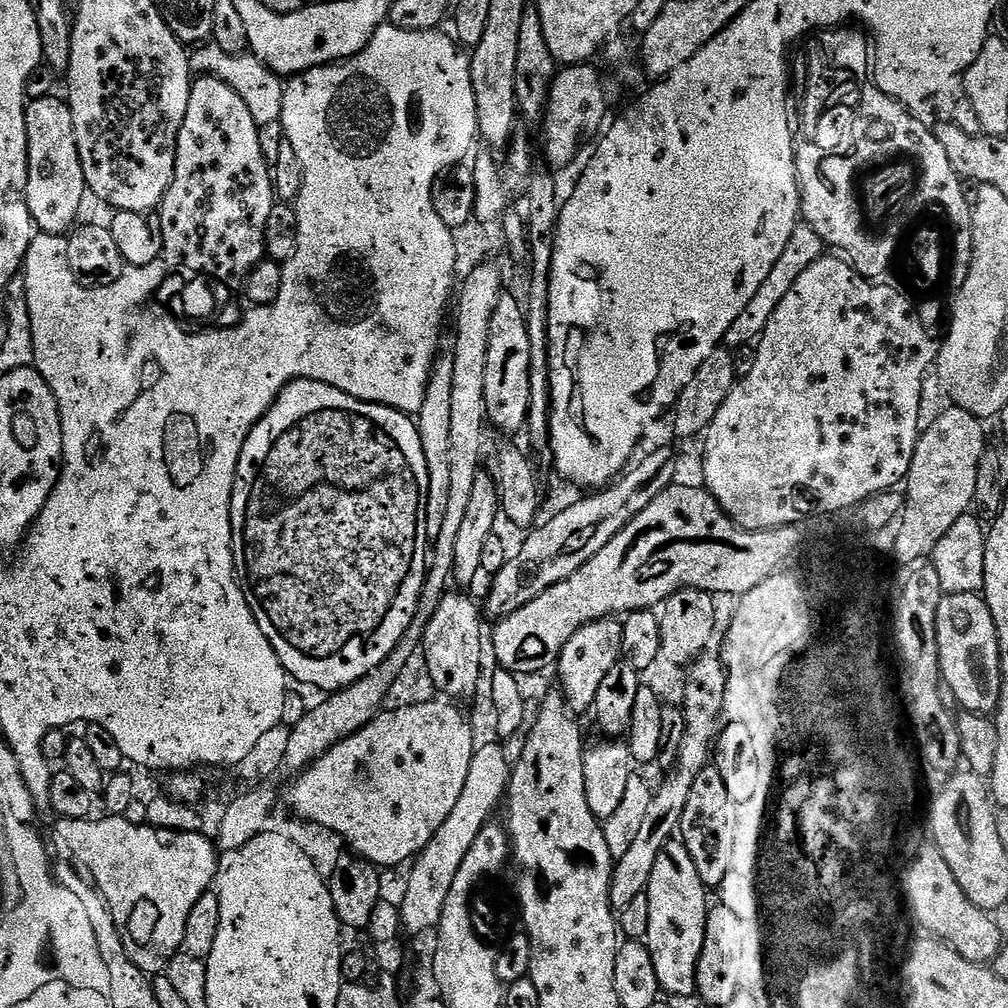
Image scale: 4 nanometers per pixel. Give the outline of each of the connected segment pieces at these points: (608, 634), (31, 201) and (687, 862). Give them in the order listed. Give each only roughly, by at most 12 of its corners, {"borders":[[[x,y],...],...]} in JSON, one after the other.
{"borders":[[[619,619],[579,628],[559,658],[573,712],[595,705],[624,655]],[[67,99],[24,113],[33,225],[59,236],[77,223],[84,171]],[[669,840],[646,895],[661,993],[695,997],[710,892]]]}

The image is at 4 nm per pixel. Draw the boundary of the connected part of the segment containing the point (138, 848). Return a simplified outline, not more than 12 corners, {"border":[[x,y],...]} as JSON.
{"border":[[124,816],[57,819],[129,960],[163,973],[217,845]]}

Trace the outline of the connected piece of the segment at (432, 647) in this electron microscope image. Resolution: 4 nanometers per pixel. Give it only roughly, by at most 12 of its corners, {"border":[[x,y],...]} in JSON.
{"border":[[447,594],[426,626],[430,678],[464,702],[480,684],[481,609]]}

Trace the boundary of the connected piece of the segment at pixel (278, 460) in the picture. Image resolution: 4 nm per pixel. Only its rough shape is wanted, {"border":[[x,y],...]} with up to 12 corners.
{"border":[[317,380],[242,446],[233,561],[285,673],[386,662],[428,570],[417,421]]}

